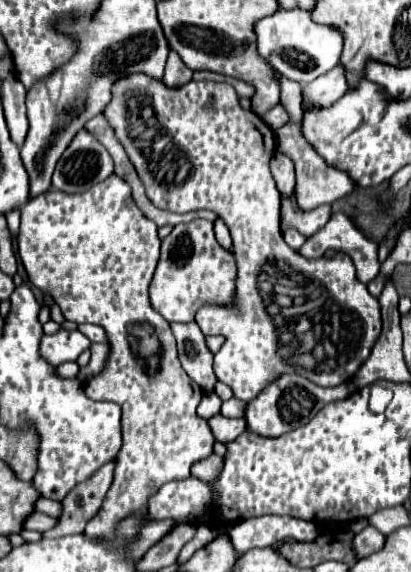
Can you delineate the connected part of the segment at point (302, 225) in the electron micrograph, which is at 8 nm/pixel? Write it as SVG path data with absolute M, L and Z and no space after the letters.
M288 198L281 200L281 231L294 228L304 236L316 234L330 218L330 204L322 204L310 212L296 212L292 201Z

